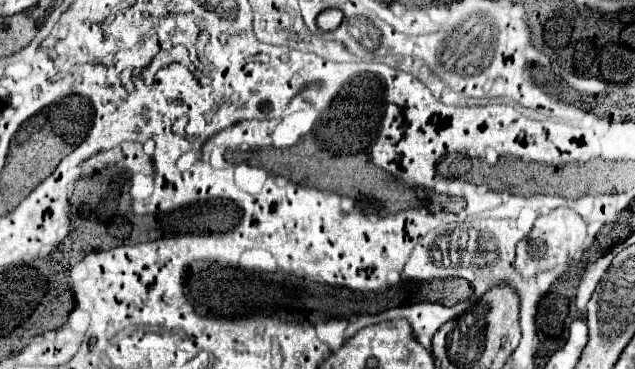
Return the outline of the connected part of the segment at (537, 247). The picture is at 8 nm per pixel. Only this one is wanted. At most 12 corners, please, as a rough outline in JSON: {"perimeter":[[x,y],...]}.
{"perimeter":[[570,208],[540,216],[516,246],[516,270],[538,276],[570,262],[586,222]]}

